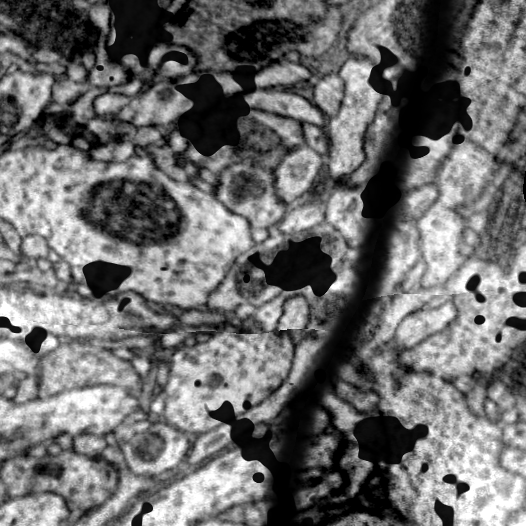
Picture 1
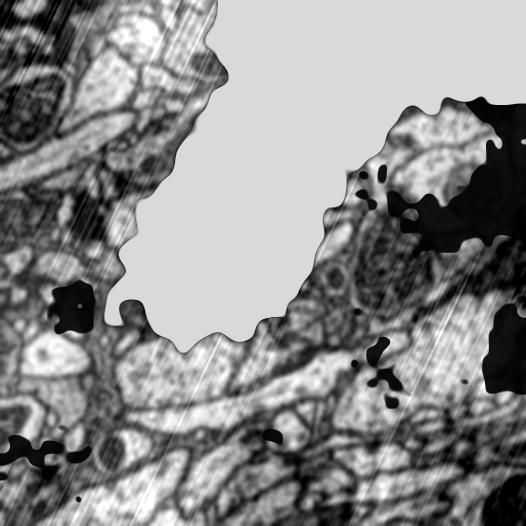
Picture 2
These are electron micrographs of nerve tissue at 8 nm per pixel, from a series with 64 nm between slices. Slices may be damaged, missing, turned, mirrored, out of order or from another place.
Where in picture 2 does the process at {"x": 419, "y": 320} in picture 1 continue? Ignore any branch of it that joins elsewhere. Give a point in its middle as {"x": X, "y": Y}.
{"x": 318, "y": 378}

